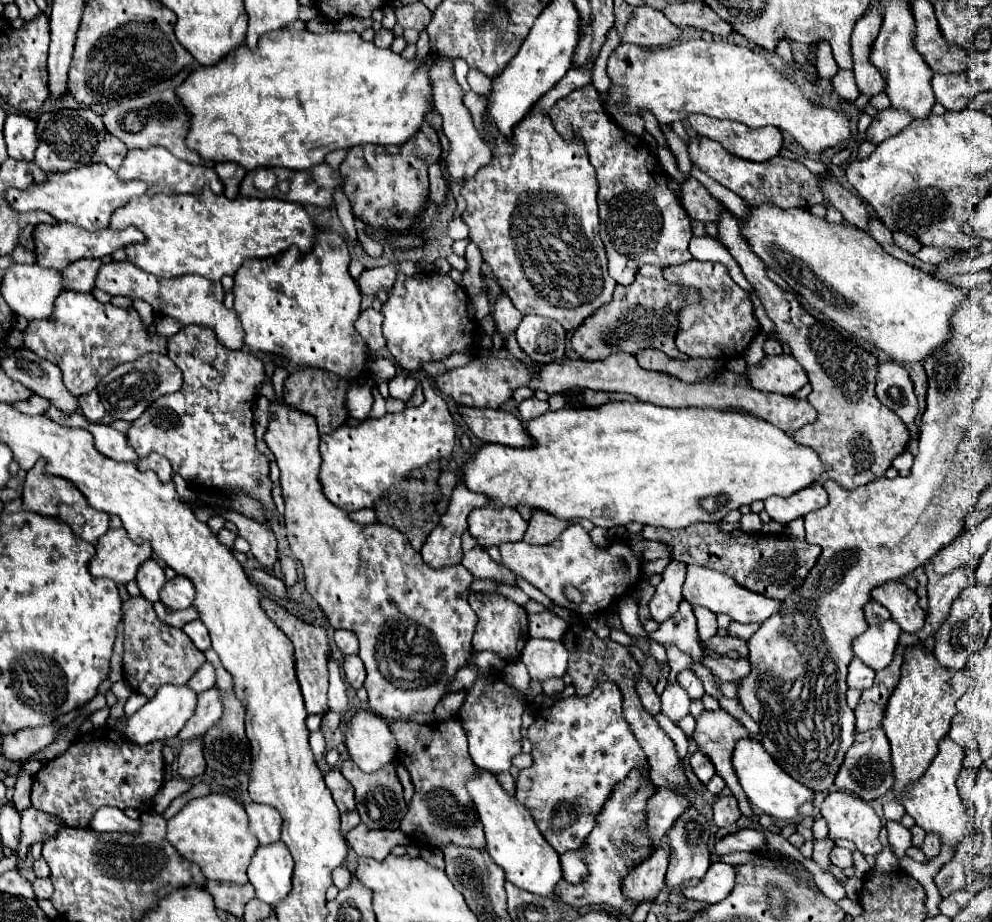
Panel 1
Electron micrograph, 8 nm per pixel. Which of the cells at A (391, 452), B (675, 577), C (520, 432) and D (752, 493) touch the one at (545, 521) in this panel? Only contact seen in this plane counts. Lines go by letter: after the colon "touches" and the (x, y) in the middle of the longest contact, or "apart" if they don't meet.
A: apart
B: apart
C: apart
D: touches (551, 514)

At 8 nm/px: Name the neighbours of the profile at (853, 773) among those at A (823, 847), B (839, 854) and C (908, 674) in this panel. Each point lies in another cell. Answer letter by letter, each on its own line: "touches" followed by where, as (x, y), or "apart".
A: apart
B: apart
C: touches (890, 756)

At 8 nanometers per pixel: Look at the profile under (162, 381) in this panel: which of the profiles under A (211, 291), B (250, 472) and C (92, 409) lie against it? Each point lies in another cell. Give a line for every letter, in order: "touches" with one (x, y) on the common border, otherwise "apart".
A: apart
B: touches (169, 393)
C: touches (100, 399)

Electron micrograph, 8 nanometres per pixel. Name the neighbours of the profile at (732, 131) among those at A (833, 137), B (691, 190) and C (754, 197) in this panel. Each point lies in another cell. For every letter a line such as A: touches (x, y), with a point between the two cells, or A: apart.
A: touches (736, 120)
B: apart
C: touches (733, 153)

